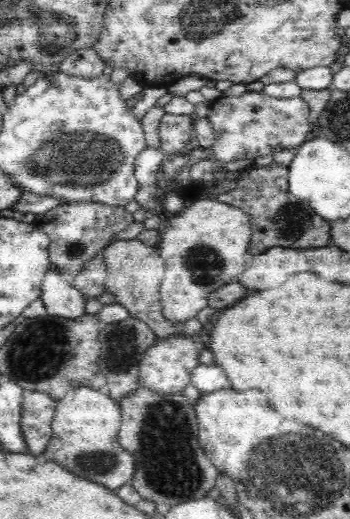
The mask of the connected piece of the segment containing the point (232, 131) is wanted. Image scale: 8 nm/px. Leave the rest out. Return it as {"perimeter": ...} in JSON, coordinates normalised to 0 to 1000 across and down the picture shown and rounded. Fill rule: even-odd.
{"perimeter":[[[749,175],[700,177],[689,185],[643,185],[600,198],[597,231],[614,252],[617,272],[600,285],[634,312],[731,306],[786,299],[797,291],[849,285],[869,274],[894,245],[883,237],[883,200],[857,185],[791,189]]]}

